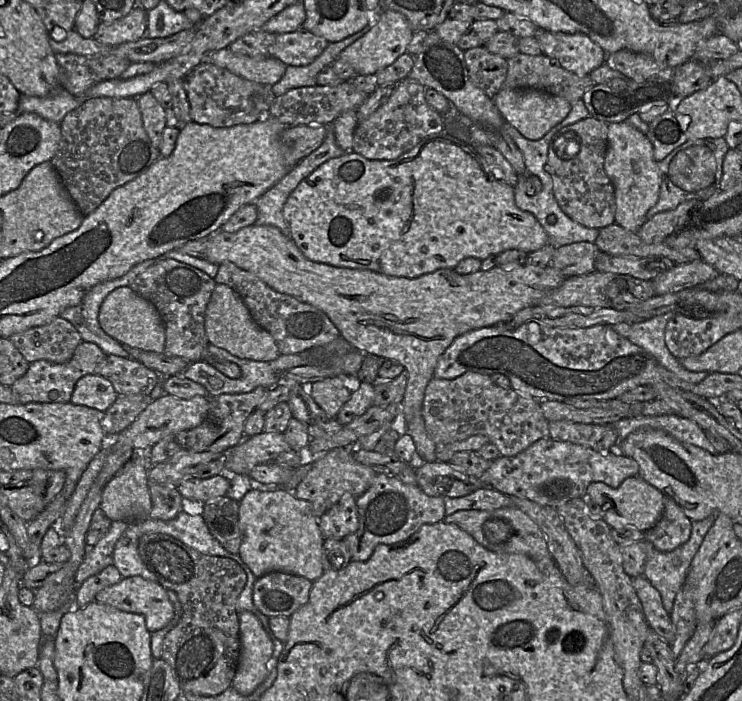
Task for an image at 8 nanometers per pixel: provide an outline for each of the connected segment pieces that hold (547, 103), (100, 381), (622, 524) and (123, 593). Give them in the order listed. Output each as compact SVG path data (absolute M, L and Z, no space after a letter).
M502 87L493 101L505 121L529 140L539 140L544 137L553 127L563 121L571 110L571 104L563 97L537 89Z
M89 374L78 380L70 402L105 412L118 395L108 379Z
M639 476L626 478L619 487L612 488L603 482L593 482L587 487L585 500L593 501L603 509L603 519L613 529L635 528L646 532L661 518L665 495Z
M141 576L123 578L98 592L95 601L143 615L151 633L167 626L175 616L167 590L156 581Z

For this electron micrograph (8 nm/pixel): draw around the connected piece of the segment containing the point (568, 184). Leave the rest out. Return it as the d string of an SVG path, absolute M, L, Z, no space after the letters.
M590 115L560 129L548 148L546 170L552 178L555 199L567 216L588 228L601 229L615 223L615 188L604 169L609 124Z

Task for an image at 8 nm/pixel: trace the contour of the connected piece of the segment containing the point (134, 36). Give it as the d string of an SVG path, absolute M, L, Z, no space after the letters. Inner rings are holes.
M135 6L131 12L113 22L100 22L94 39L107 46L138 41L145 37L148 28L147 11Z

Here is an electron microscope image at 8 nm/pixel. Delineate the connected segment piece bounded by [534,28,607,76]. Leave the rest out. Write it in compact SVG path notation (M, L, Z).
M540 28L534 37L544 55L578 76L588 75L606 59L607 53L582 33L551 32Z

